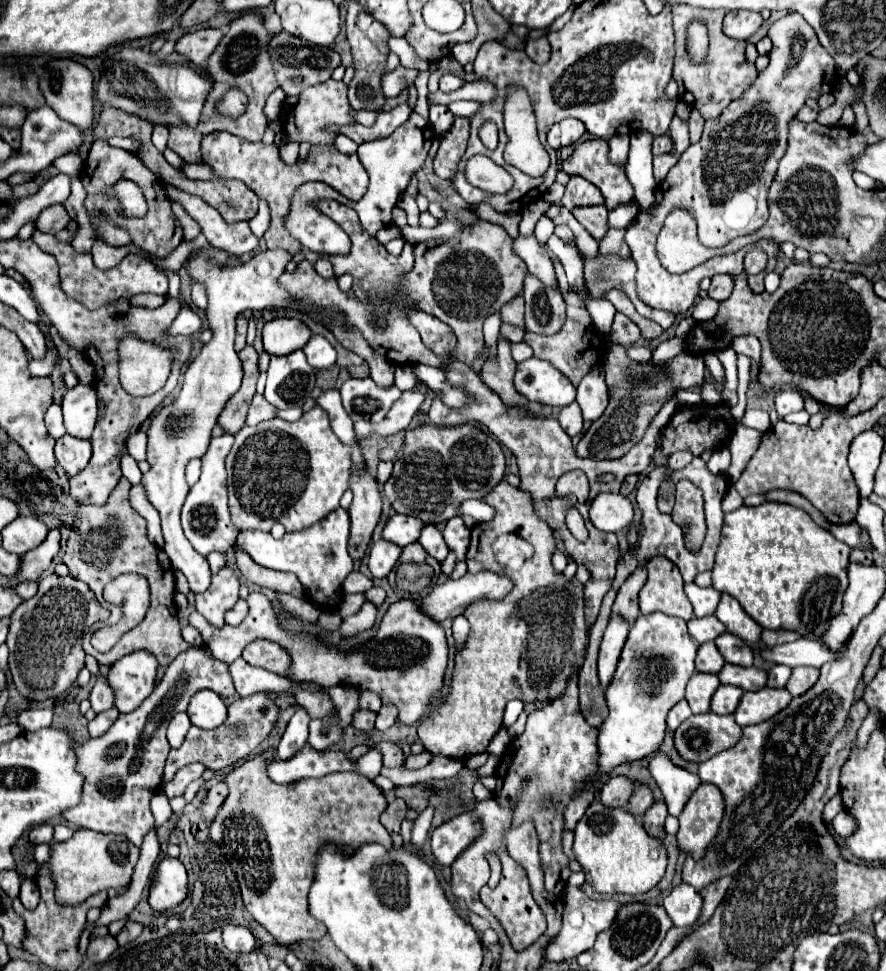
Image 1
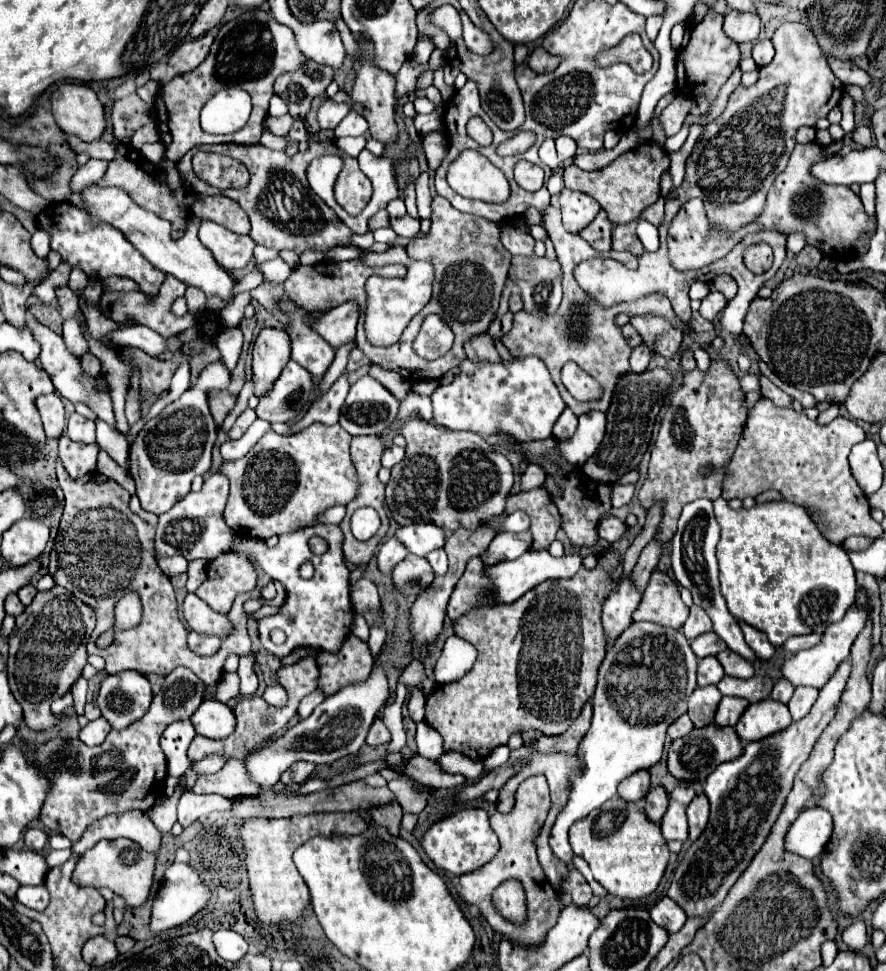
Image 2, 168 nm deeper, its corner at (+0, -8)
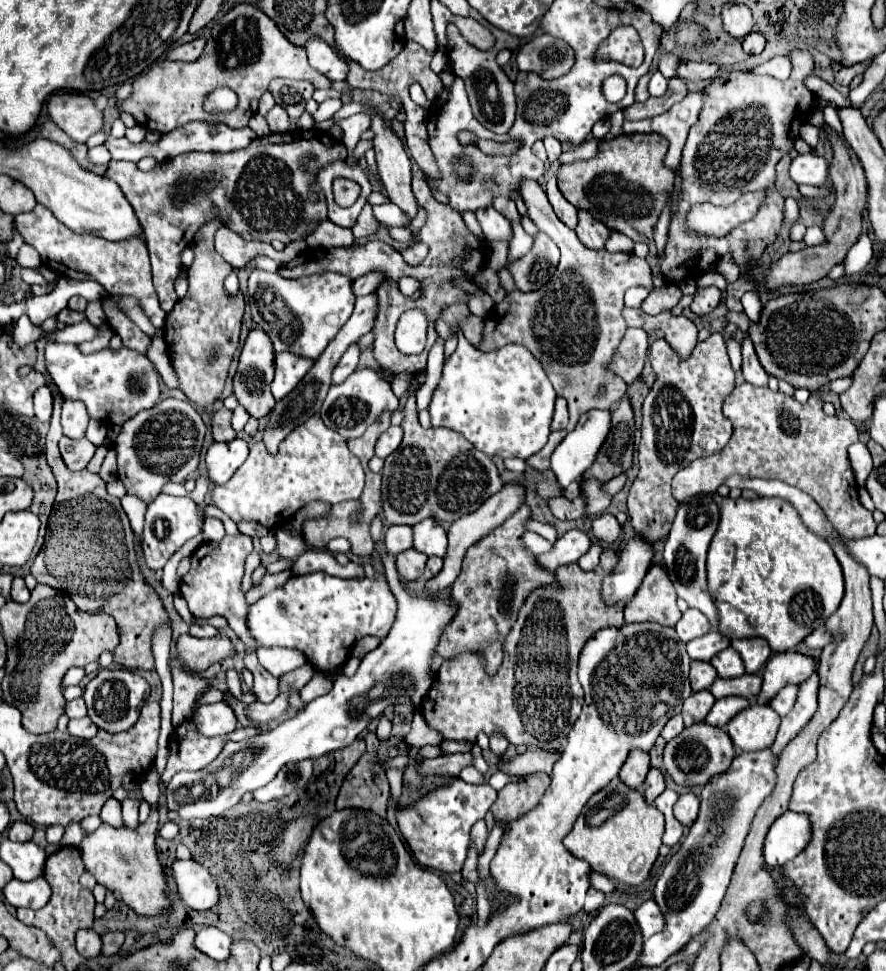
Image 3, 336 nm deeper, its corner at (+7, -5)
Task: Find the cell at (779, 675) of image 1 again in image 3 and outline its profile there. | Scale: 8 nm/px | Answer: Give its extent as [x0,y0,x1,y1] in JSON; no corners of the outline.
[769,685,797,717]

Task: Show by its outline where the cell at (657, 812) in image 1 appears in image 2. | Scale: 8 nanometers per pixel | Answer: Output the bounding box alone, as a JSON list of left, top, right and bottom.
[644,786,668,822]

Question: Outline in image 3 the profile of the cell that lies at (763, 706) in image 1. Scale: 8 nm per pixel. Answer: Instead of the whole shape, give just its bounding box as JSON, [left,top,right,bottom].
[725,703,779,751]

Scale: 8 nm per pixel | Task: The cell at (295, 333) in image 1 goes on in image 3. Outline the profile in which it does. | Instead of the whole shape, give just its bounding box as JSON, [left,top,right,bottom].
[233,329,275,419]

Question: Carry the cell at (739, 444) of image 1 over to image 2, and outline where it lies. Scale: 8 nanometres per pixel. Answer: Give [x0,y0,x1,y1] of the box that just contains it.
[714,498,856,646]

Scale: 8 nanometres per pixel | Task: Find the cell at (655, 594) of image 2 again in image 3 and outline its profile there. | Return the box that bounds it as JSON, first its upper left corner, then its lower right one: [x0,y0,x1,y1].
[625,565,681,627]

